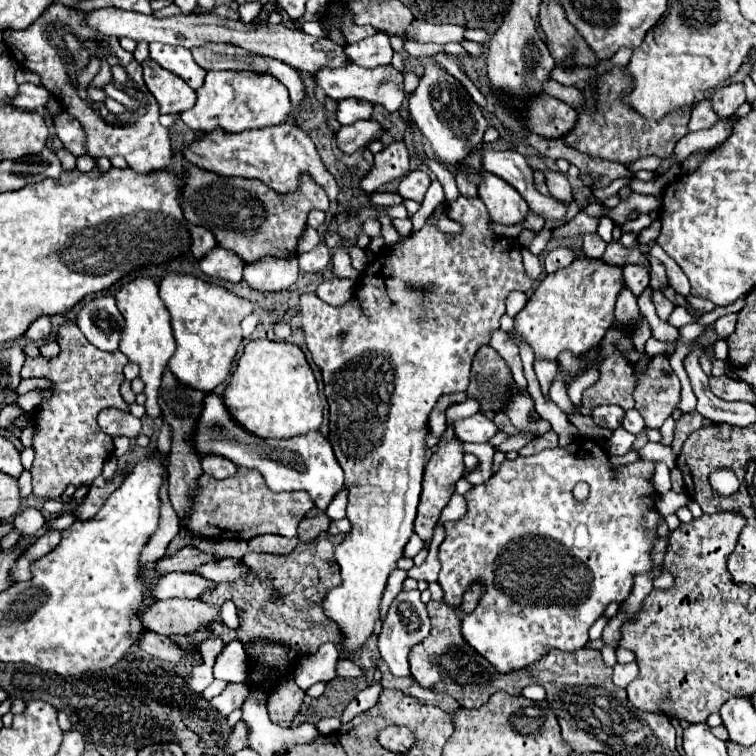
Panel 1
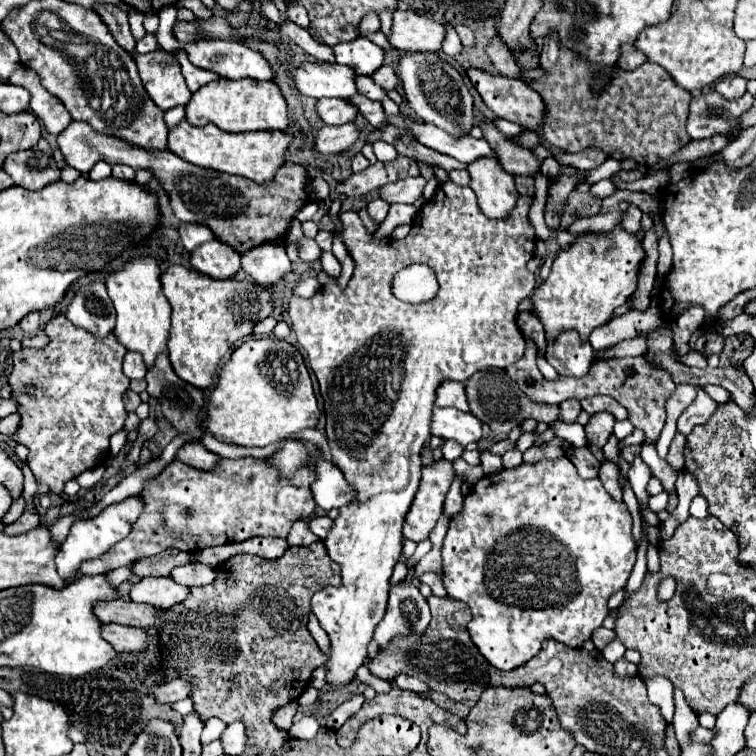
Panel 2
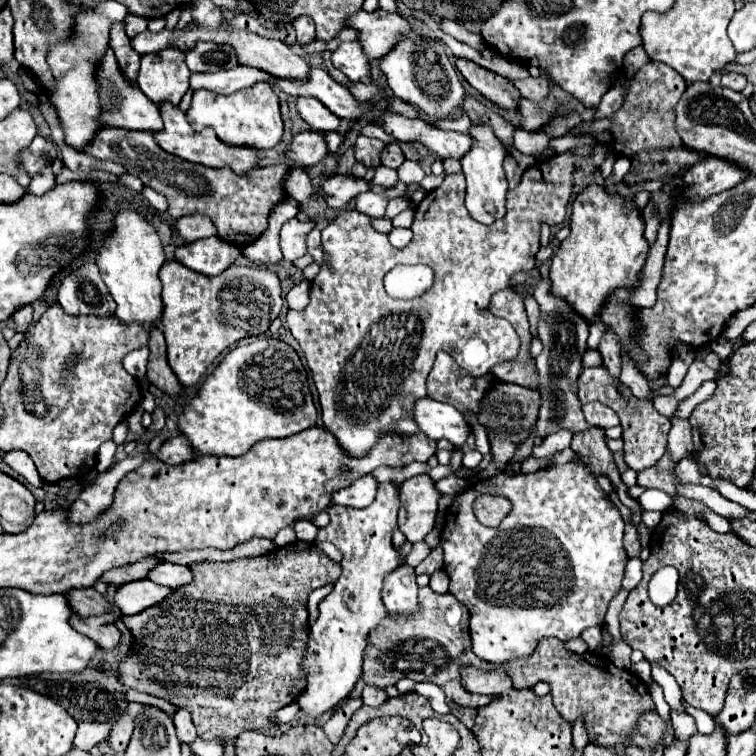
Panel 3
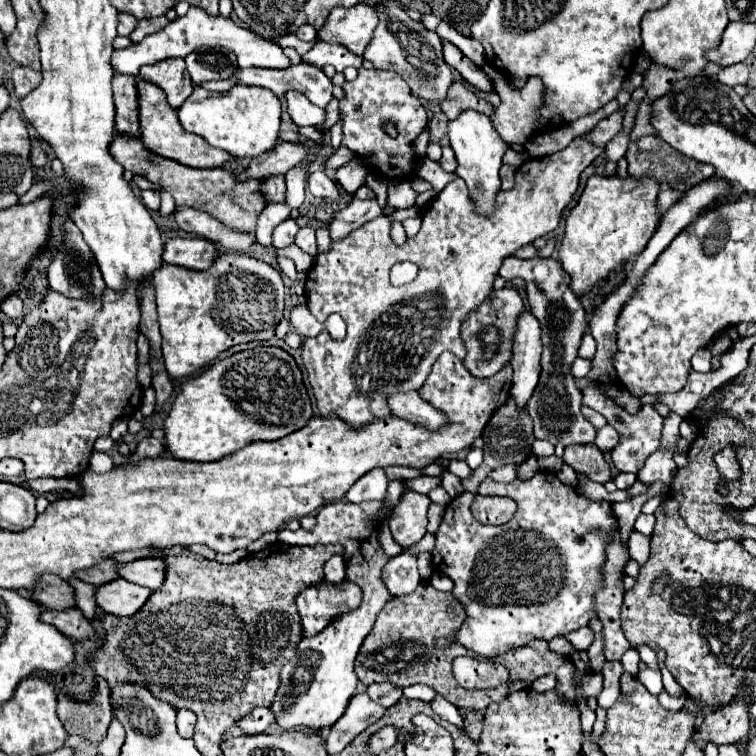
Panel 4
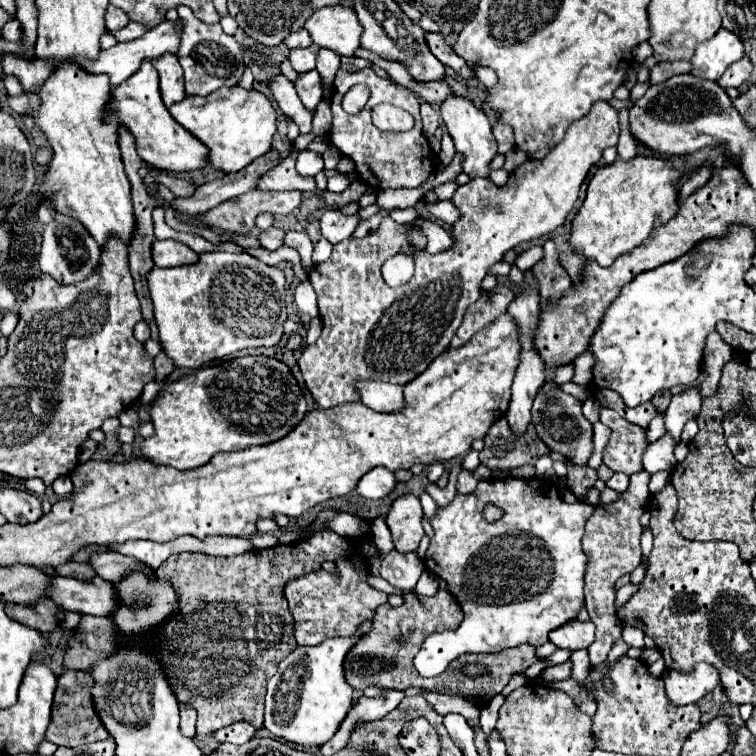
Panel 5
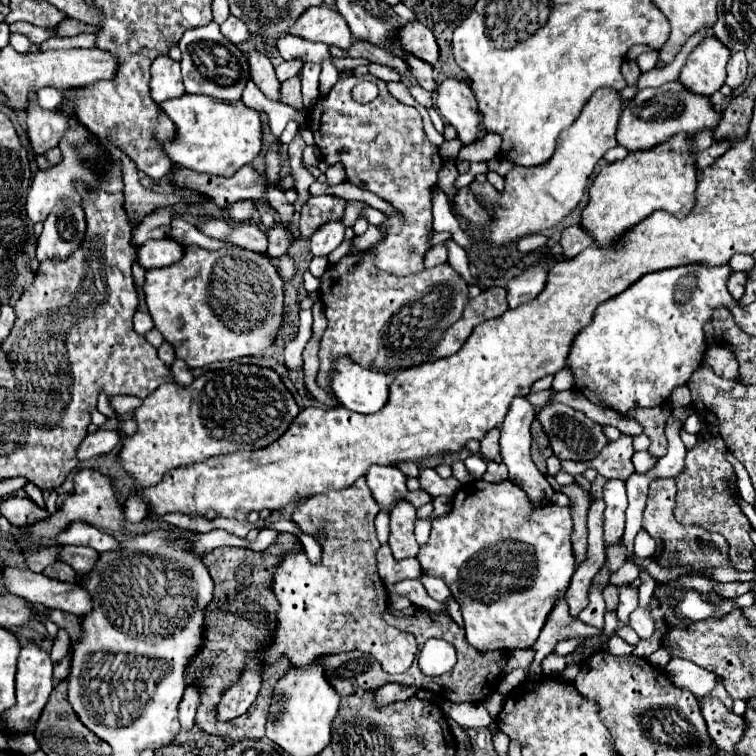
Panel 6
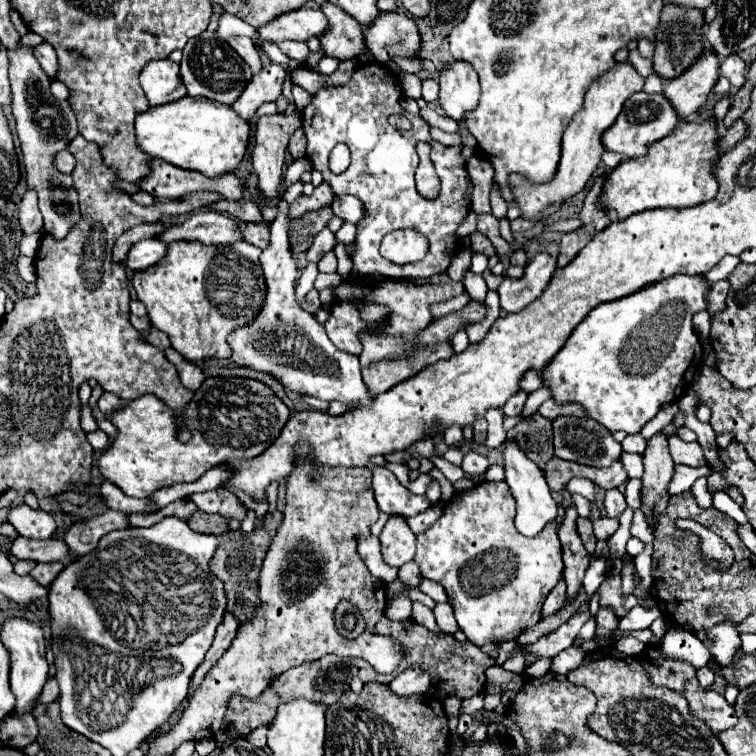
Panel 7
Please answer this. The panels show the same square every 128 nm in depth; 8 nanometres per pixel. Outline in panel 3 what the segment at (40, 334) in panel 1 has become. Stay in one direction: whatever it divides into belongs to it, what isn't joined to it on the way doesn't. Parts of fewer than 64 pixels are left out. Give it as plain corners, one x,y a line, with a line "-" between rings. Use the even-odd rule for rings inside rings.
30,304
20,306
20,308
12,314
12,320
14,320
16,326
22,326
22,328
32,326
32,306
30,306

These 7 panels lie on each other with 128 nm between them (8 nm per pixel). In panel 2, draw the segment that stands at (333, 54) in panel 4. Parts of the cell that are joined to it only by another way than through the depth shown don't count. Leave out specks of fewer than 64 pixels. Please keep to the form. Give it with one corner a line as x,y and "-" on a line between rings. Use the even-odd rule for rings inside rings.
362,36
333,46
332,50
338,64
352,68
360,76
372,76
372,72
384,64
384,50

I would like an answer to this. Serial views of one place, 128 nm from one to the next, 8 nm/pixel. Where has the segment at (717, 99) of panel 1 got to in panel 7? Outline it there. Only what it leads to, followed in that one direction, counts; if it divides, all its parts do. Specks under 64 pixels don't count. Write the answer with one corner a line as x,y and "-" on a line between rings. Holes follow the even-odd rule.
732,54
732,56
724,58
720,70
730,80
730,84
734,88
740,88
744,84
744,80
746,80
746,64
738,54

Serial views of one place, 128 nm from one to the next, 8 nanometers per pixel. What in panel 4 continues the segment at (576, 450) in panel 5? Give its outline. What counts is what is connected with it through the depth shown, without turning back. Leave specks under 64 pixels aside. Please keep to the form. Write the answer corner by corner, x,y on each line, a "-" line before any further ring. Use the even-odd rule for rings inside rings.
514,256
506,258
500,266
498,274
511,281
520,277
526,280
526,292
530,300
530,312
542,324
542,374
540,382
526,406
534,422
534,436
540,440
548,440
554,446
572,446
572,444
590,444
594,442
596,430
594,426
582,416
582,392
576,388
574,378
570,376
570,366
578,356
580,340
588,328
584,308
576,294
570,288
568,274
564,272
562,264
556,258
532,258
532,260
518,260

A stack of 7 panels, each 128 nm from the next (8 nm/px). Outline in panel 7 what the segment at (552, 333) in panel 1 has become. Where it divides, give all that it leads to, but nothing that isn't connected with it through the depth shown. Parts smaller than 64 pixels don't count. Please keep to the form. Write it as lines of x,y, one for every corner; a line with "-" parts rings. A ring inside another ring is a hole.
712,116
704,120
682,122
664,140
652,144
646,156
626,160
608,174
600,198
604,210
614,210
616,218
624,220
630,214
650,208
688,208
714,200
718,192
718,180
714,176
714,164
720,158
718,142
718,122

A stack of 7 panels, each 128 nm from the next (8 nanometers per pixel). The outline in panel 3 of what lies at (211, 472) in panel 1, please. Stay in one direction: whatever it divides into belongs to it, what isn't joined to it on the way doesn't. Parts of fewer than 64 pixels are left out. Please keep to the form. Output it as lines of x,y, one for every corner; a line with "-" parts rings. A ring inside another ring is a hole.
176,436
176,438
170,438
166,440
160,450
156,452
156,458
158,460
164,460
166,464
184,464
186,460
194,458
196,452
188,452
188,444
184,444
184,438
182,436

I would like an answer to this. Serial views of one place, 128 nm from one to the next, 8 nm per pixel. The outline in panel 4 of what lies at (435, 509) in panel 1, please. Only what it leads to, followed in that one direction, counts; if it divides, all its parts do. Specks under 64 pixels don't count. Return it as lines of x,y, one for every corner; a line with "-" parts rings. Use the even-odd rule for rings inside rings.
404,492
398,506
392,510
388,526
392,530
392,538
402,546
410,548
418,544
426,534
426,510
430,498
418,492

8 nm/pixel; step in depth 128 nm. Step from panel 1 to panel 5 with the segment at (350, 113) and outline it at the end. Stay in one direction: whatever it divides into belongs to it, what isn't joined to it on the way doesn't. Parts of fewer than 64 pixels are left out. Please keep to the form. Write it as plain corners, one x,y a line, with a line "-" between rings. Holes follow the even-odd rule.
278,74
278,76
272,76
266,84
268,84
268,88
270,88
270,92
272,92
278,108
286,116
294,118
294,122
298,124
298,128
300,128
302,134
310,132
312,130
312,112
306,110
300,104
300,98
298,98
296,88
292,86
292,82
288,78
284,78
282,74

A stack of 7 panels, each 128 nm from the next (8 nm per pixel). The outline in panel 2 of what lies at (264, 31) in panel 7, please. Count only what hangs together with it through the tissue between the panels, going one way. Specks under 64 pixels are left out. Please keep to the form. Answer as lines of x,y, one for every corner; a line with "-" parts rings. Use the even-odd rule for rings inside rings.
414,10
408,12
394,12
392,34
388,42
394,50
400,52
418,52
418,50
440,50
444,40
444,26
428,20

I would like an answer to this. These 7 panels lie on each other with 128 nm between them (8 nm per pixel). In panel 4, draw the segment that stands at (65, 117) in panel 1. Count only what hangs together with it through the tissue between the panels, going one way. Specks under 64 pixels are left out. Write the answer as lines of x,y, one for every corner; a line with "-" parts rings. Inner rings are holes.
114,136
114,142
110,144
110,152
126,170
136,172
138,176
148,178
150,182
162,184
172,198
176,200
176,206
190,206
196,210
204,210
212,214
214,218
222,220
222,224
236,228
236,230
254,230
256,218
260,210
266,206
264,198
260,196
260,180
246,180
244,184
236,184
236,174
224,170
224,168
212,168
212,170
196,170
182,164
176,164
174,160
148,154
148,150
138,140
124,140
122,136

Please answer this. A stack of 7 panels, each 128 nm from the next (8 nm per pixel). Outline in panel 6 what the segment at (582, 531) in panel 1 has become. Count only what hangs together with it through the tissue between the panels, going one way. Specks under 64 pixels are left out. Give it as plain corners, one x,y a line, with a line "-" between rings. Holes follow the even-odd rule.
474,480
470,484
464,484
454,494
450,512
434,520
430,538
424,546
420,546
420,552
416,556
424,574
442,578
446,582
452,598
460,604
466,640
480,652
530,648
536,642
546,616
554,608
554,600
564,598
570,578
576,570
570,544
570,510
556,504
546,504
544,508
540,508
540,512
534,512
534,520
530,520
528,514
528,496
524,496
524,490
520,490
510,480
502,480
496,484
-
432,638
424,644
424,648
420,650
420,670
426,676
440,676
448,670
454,668
456,664
456,650
452,648
452,644

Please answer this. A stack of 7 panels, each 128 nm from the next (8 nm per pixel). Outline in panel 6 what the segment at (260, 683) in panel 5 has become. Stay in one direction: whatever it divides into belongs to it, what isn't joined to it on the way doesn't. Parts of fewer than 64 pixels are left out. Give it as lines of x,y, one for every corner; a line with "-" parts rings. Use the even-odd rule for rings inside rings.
282,532
274,544
270,544
262,552
252,552
252,550
242,550
242,548
216,548
204,558
204,564
210,570
210,576
214,580
214,600
208,606
208,620
206,620
206,640
204,648
196,654
196,660
188,666
188,684
200,676
200,706
196,714
196,726
204,730
206,734
214,734
228,744
242,740
242,738
262,738
264,736
264,726
268,718
268,708
272,700
272,692
276,682
288,672
290,664
286,660
278,660
276,664
268,666
262,676
262,688
260,696
254,700
252,708
242,714
236,720
228,722
218,722
214,718
216,714
216,700
220,700
220,692
236,680
236,672
240,672
240,666
244,666
244,652
252,648
264,648
270,644
272,632
276,630
276,598
272,596
272,572
276,568
276,562
280,564
282,552
288,550
300,550
300,544
296,536
290,532

